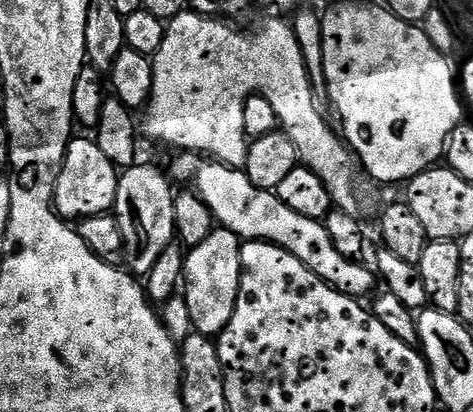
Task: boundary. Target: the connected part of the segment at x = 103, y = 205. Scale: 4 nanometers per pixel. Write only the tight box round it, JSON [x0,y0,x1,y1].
[56,138,120,222]

